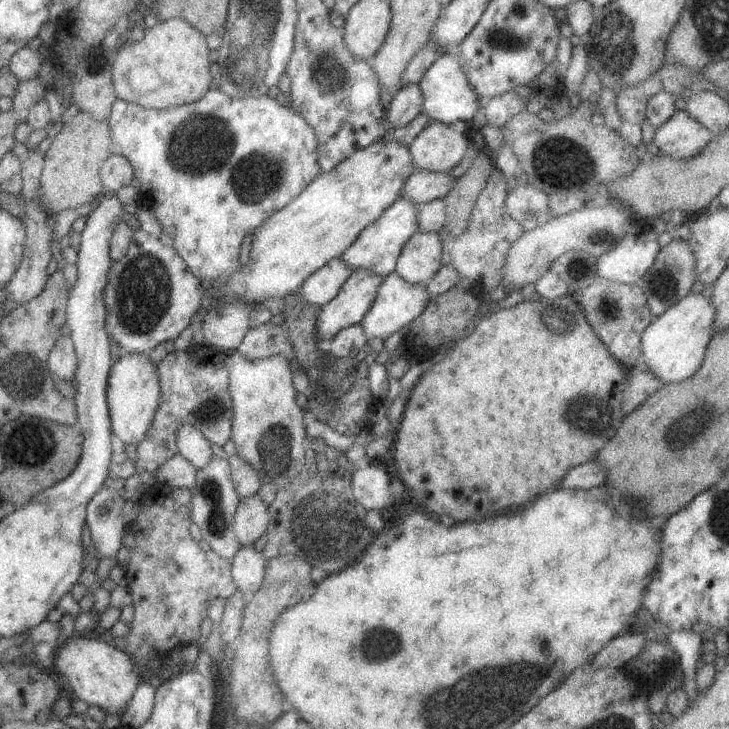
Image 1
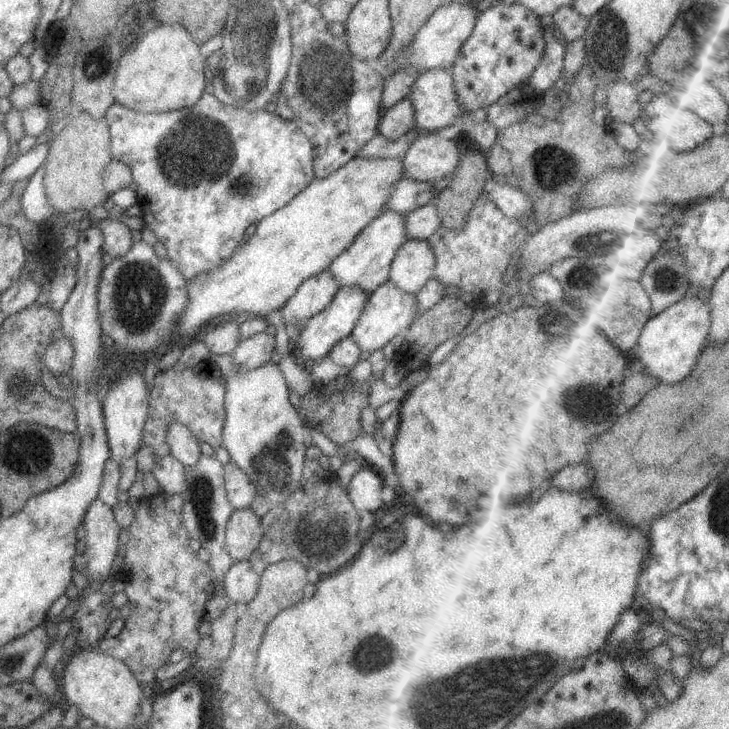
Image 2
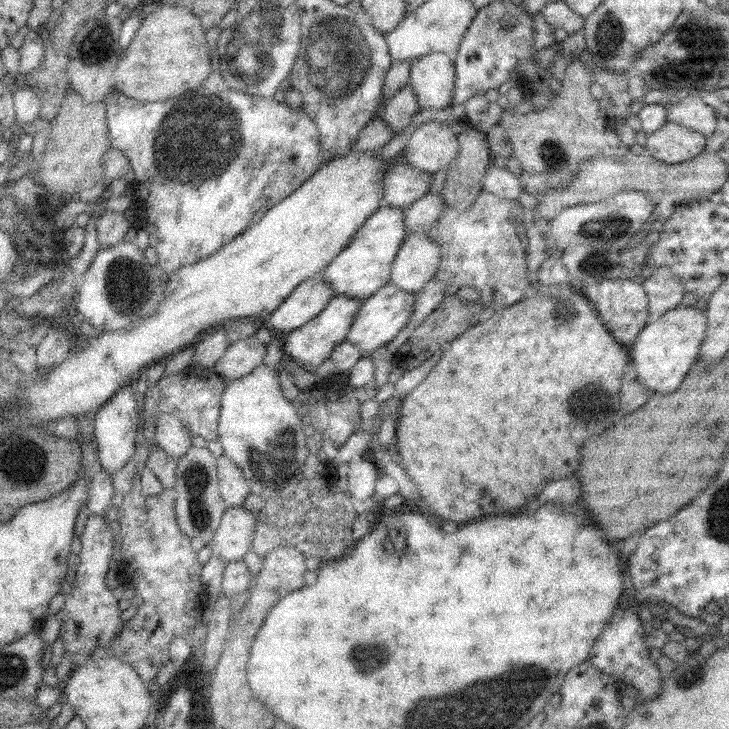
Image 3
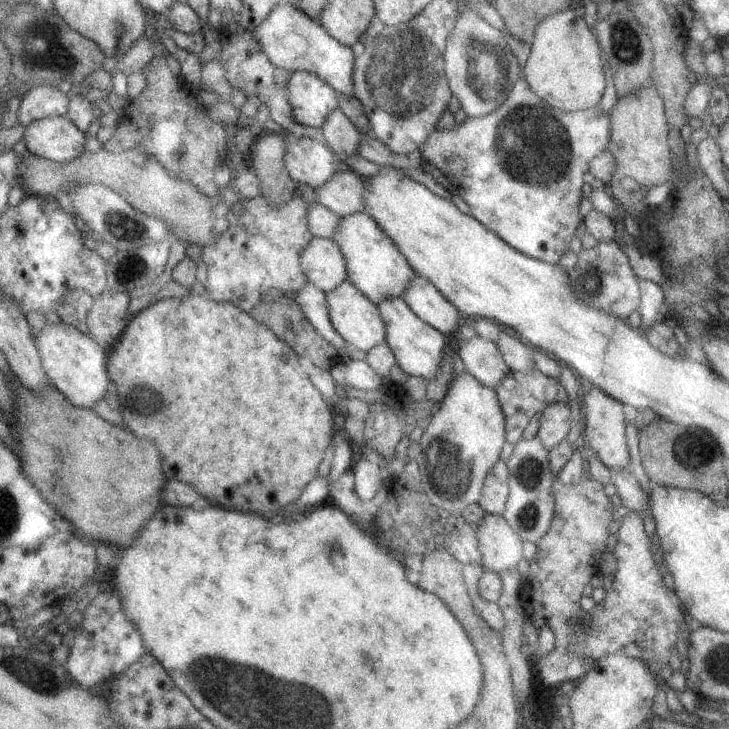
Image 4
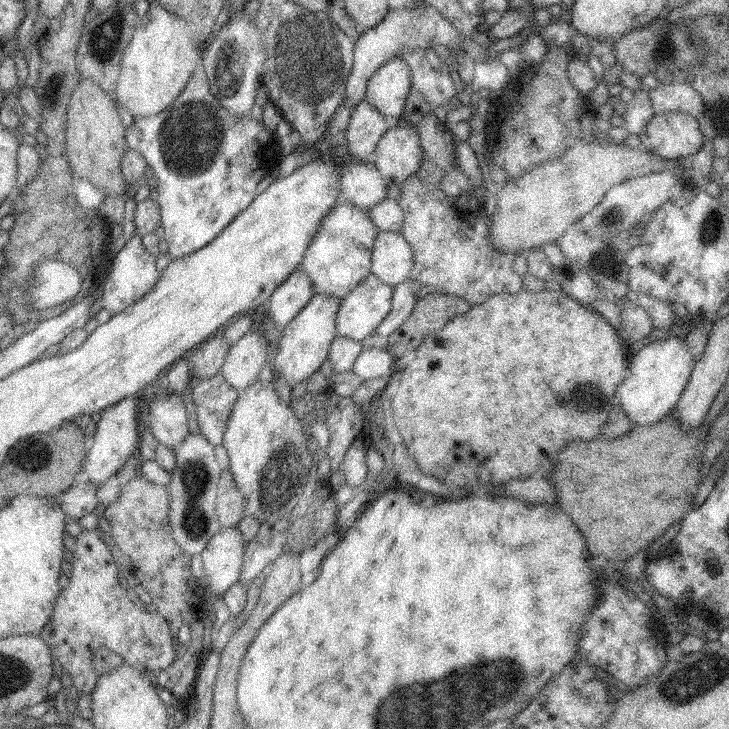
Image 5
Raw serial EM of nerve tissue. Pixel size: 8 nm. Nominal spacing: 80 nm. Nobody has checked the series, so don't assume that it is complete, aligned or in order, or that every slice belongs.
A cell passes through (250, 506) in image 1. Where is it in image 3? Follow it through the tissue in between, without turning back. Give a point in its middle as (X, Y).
(235, 531)

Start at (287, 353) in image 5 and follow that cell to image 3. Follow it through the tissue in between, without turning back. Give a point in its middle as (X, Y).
(310, 344)

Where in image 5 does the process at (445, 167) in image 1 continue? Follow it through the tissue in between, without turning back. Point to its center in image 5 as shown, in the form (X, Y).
(398, 154)

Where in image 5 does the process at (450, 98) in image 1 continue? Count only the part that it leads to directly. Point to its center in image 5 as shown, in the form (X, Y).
(386, 90)

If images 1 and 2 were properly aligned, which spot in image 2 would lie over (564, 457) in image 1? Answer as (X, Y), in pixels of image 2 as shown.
(567, 451)

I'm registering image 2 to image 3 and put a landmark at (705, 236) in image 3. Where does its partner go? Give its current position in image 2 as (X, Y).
(705, 234)

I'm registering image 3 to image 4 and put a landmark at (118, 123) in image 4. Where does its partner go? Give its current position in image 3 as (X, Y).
(610, 127)

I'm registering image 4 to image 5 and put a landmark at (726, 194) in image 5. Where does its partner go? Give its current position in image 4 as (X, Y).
(7, 198)

